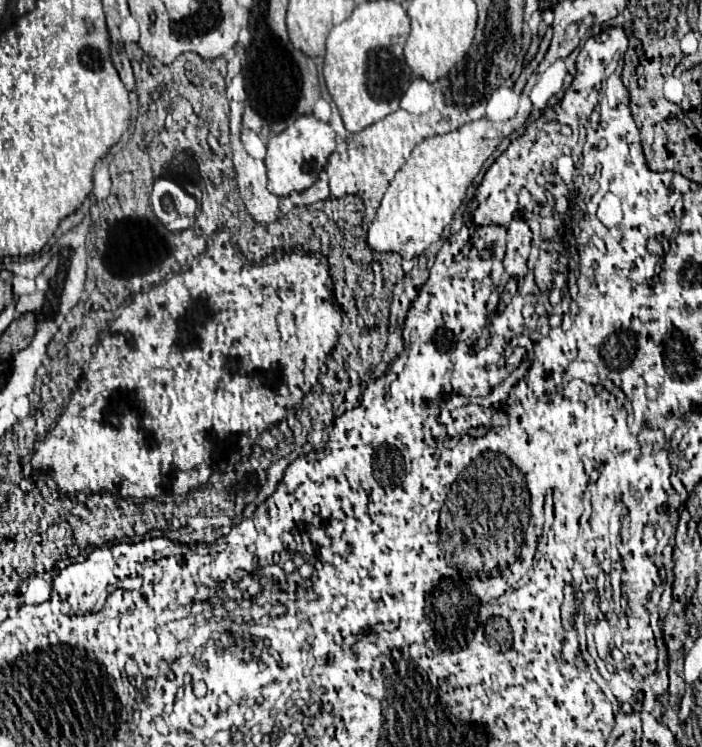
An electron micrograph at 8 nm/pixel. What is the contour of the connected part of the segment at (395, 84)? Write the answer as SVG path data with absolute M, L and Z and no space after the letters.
M396 1L362 3L344 23L330 31L326 39L324 79L332 101L342 115L344 127L350 133L370 127L398 109L402 93L406 93L412 77L402 59L408 33L410 17Z

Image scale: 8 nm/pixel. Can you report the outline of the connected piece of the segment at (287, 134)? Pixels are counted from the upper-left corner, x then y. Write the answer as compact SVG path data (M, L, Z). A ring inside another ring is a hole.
M312 115L298 117L286 131L272 137L268 143L266 153L266 167L268 167L268 191L278 197L288 197L292 191L306 191L310 189L320 171L326 167L330 153L336 149L336 133L328 123L318 121Z

